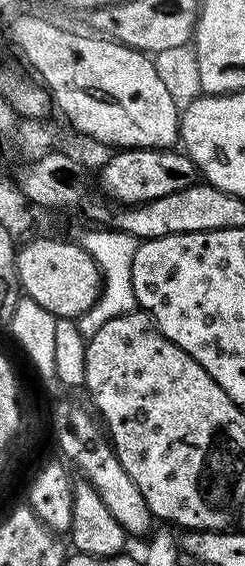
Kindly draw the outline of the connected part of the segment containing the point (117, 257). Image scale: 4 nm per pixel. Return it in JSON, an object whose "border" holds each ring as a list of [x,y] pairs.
{"border":[[[104,227],[94,229],[96,230],[88,231],[82,239],[80,238],[80,246],[96,261],[98,270],[102,275],[102,289],[97,301],[92,309],[79,316],[76,321],[81,335],[86,339],[94,336],[101,325],[107,324],[108,321],[116,317],[124,316],[137,308],[130,268],[140,241],[132,237],[131,234],[124,234],[121,231]]]}

